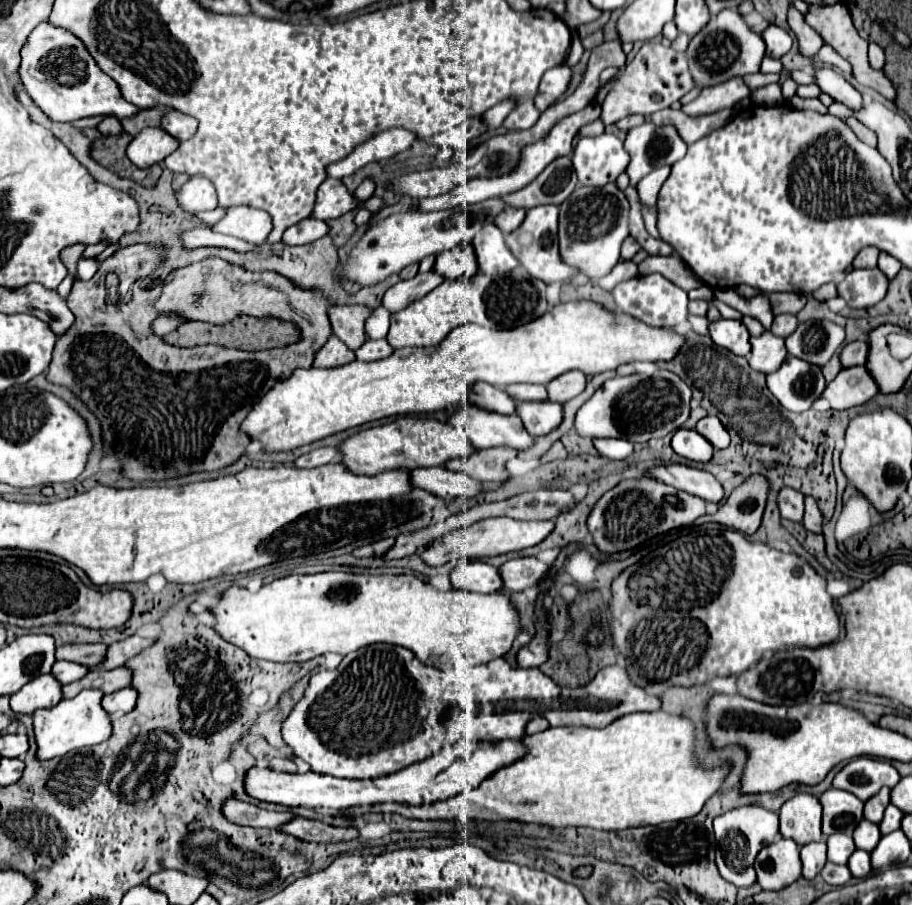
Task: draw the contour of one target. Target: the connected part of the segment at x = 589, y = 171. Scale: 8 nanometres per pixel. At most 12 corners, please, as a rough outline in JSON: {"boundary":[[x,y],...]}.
{"boundary":[[615,134],[579,138],[573,168],[583,186],[605,186],[629,164]]}

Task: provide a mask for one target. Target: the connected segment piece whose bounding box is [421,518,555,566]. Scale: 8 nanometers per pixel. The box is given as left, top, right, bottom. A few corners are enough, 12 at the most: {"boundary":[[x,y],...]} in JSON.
{"boundary":[[485,518],[447,534],[421,558],[519,552],[543,542],[553,520]]}

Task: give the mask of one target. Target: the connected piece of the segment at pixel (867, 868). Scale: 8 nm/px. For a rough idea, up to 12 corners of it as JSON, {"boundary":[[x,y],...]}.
{"boundary":[[855,850],[849,870],[855,878],[867,878],[871,872],[869,852]]}

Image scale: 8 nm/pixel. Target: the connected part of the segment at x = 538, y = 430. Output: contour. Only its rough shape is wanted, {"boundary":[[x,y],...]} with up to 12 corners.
{"boundary":[[517,402],[525,430],[545,436],[563,422],[557,402]]}

